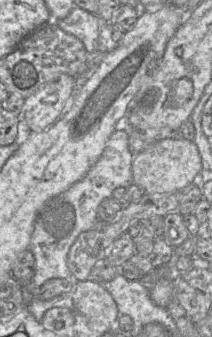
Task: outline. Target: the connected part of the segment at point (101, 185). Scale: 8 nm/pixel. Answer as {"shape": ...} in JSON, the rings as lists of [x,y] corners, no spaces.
{"shape":[[[126,117],[115,125],[115,131],[109,138],[105,150],[96,164],[83,179],[66,191],[49,200],[39,211],[31,236],[29,250],[35,258],[35,274],[27,286],[27,293],[32,295],[28,310],[32,316],[41,321],[47,310],[54,307],[65,307],[73,310],[73,298],[70,293],[61,294],[50,300],[35,298],[42,285],[51,279],[75,281],[67,265],[70,248],[80,234],[92,230],[98,220],[97,210],[101,202],[111,198],[116,188],[129,188],[133,183],[132,163],[134,155],[129,149]]]}

